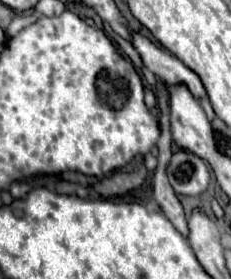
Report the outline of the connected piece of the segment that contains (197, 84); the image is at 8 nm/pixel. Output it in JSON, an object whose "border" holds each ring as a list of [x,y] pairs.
{"border":[[[133,33],[133,45],[135,45],[137,53],[141,55],[143,63],[147,65],[147,69],[151,73],[155,73],[157,77],[161,77],[165,83],[169,83],[169,85],[185,83],[195,99],[201,101],[207,97],[207,91],[205,91],[199,75],[195,71],[191,71],[183,61],[179,61],[171,53],[155,47],[151,41],[147,41],[139,33]]]}

